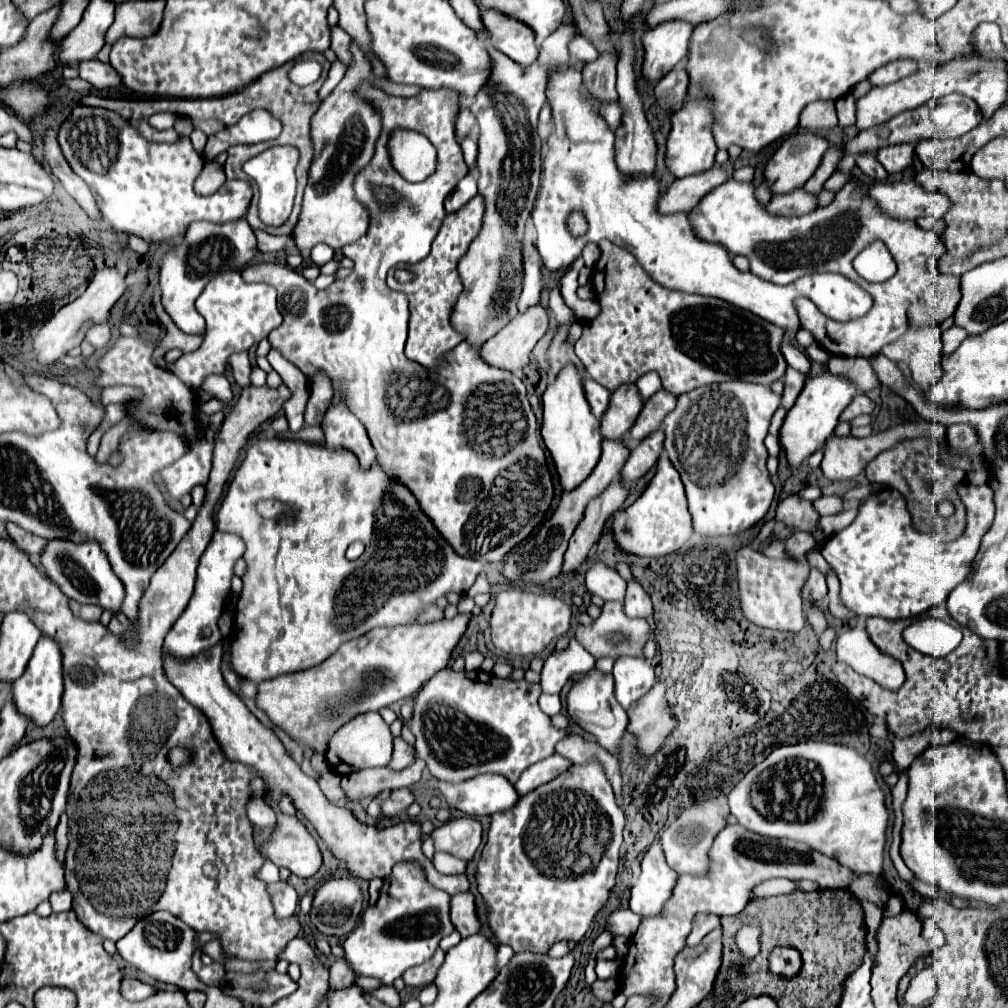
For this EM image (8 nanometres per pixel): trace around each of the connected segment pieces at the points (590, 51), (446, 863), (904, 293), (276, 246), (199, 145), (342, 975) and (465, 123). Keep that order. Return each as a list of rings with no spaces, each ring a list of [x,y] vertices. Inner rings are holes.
[[[580,31],[568,43],[568,51],[574,61],[584,61],[584,63],[596,61],[600,57],[600,53],[596,53],[596,47],[592,45],[592,41],[588,41],[586,37],[580,37]]]
[[[434,853],[434,865],[440,873],[450,873],[452,867],[468,867],[468,861],[464,859],[456,859],[450,853]]]
[[[726,183],[708,197],[704,197],[690,213],[692,229],[702,241],[712,241],[724,245],[732,255],[750,257],[750,271],[770,283],[788,285],[798,277],[830,271],[840,273],[858,281],[858,273],[852,267],[854,257],[872,241],[880,239],[892,251],[892,257],[898,265],[898,271],[892,279],[882,283],[860,281],[860,287],[868,291],[874,299],[870,313],[858,317],[856,321],[840,323],[832,321],[818,311],[812,303],[798,303],[796,311],[800,313],[800,325],[808,329],[816,341],[832,355],[846,357],[872,357],[884,345],[894,343],[908,329],[906,307],[916,301],[924,287],[930,285],[934,271],[928,265],[928,259],[940,257],[944,253],[944,241],[934,233],[918,227],[914,221],[898,221],[880,211],[880,207],[854,183],[846,183],[834,197],[834,201],[810,215],[802,217],[772,217],[754,197],[752,183]]]
[[[262,229],[256,231],[256,237],[258,237],[258,249],[260,249],[262,253],[268,253],[268,251],[280,251],[280,249],[286,245],[286,241],[292,239],[292,237],[270,235],[270,233],[262,231]]]
[[[194,129],[193,132],[190,135],[190,140],[193,144],[194,149],[204,157],[204,148],[207,143],[208,137],[203,134],[202,131],[198,129]]]
[[[338,959],[336,963],[332,963],[330,967],[330,987],[332,989],[342,989],[342,987],[348,987],[356,981],[356,973],[352,973],[352,967],[348,965],[348,961],[344,959]]]
[[[464,103],[464,105],[460,107],[460,111],[458,111],[458,115],[456,115],[456,123],[454,123],[454,127],[456,127],[456,137],[458,137],[458,139],[468,137],[468,133],[474,131],[474,123],[476,123],[476,117],[472,115],[468,103]]]

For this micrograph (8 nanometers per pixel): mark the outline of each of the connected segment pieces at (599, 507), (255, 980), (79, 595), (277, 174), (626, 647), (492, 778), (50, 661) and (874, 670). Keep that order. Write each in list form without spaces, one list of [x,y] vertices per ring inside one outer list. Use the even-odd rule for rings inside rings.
[[[612,481],[596,499],[590,501],[590,505],[586,507],[584,519],[576,527],[570,539],[568,551],[564,553],[562,573],[576,571],[586,561],[590,549],[598,543],[602,535],[604,523],[624,505],[626,495],[628,495],[626,487],[620,481]]]
[[[276,971],[272,973],[252,973],[252,975],[242,975],[242,973],[226,973],[224,981],[220,983],[220,989],[232,997],[238,997],[246,1005],[252,1007],[268,1007],[276,1003],[282,997],[288,997],[298,989],[296,981],[290,979],[288,973],[280,975]]]
[[[48,541],[44,553],[40,555],[42,565],[46,567],[50,579],[60,587],[60,591],[78,601],[78,603],[94,603],[100,605],[102,609],[112,611],[112,615],[120,613],[120,605],[124,599],[124,585],[122,581],[114,575],[108,559],[104,557],[100,545],[96,541],[88,541],[82,545],[76,545],[72,541]]]
[[[270,147],[264,153],[252,157],[250,161],[244,163],[244,173],[258,183],[260,189],[260,219],[266,225],[282,225],[290,211],[292,211],[292,203],[294,203],[294,195],[296,195],[296,175],[294,175],[294,167],[298,163],[298,151],[294,147]]]
[[[620,601],[604,603],[602,615],[590,625],[580,629],[580,643],[584,649],[588,649],[596,659],[602,655],[620,657],[620,655],[632,655],[642,657],[642,647],[648,639],[648,623],[646,619],[634,619],[628,617],[622,609]],[[612,635],[622,635],[620,641],[612,641]]]
[[[480,775],[456,785],[432,779],[428,785],[440,793],[450,807],[476,817],[506,811],[520,799],[514,785],[500,775]]]
[[[40,637],[36,643],[36,653],[32,655],[32,661],[28,663],[28,669],[24,671],[24,677],[20,681],[12,683],[12,701],[18,713],[22,713],[26,719],[30,719],[36,727],[46,727],[56,713],[60,711],[60,697],[64,693],[62,683],[62,653],[54,639]]]
[[[856,625],[838,635],[836,655],[838,655],[838,661],[850,665],[856,673],[874,679],[886,689],[894,691],[902,687],[906,679],[904,667],[892,657],[882,659],[880,649],[876,649],[876,645],[872,643],[872,639],[868,637],[862,625]]]

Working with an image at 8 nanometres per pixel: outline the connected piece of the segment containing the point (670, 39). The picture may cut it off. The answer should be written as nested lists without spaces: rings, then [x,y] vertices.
[[[666,21],[644,33],[644,63],[642,79],[648,83],[660,81],[678,61],[688,55],[688,39],[694,25],[686,21]]]

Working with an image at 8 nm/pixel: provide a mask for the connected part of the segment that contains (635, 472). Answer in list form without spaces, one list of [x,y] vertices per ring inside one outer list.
[[[662,429],[648,435],[646,439],[642,439],[628,455],[628,461],[624,463],[624,469],[620,473],[620,481],[628,481],[628,485],[630,485],[632,481],[640,479],[658,461],[660,453],[662,453],[662,443],[664,443]]]

